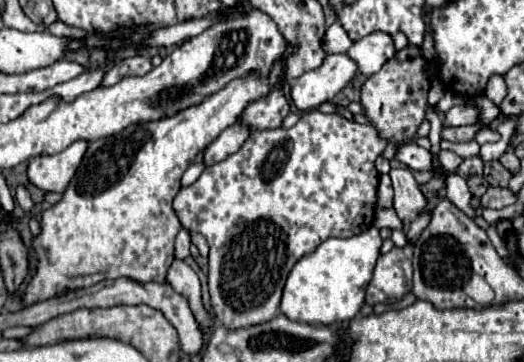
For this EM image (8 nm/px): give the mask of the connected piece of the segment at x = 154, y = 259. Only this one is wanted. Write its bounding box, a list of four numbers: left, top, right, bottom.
[25,45,297,305]

